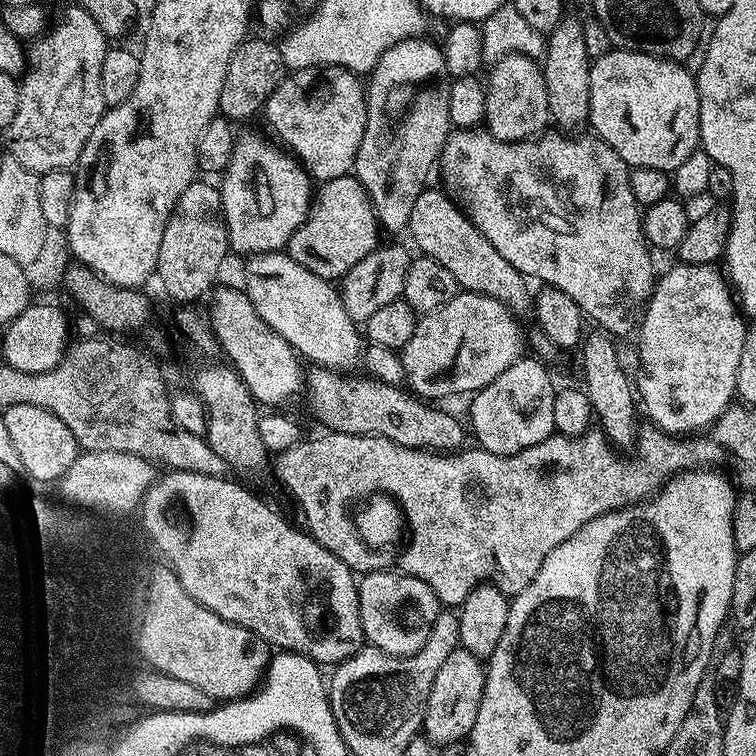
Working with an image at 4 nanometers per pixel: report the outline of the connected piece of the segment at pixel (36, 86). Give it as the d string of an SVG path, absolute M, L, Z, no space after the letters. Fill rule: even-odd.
M77 6L66 9L64 17L52 26L33 39L27 49L28 67L20 80L18 114L14 114L14 122L10 122L6 130L7 155L37 174L63 168L75 169L90 134L94 134L94 126L98 126L106 111L102 98L102 58L106 58L108 53L109 37L85 8Z

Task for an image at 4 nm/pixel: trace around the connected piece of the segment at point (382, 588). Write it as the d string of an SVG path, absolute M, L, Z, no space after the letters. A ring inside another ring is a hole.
M377 570L359 577L358 610L362 618L365 641L371 647L382 650L386 654L405 657L422 650L422 646L426 646L426 638L430 638L430 630L434 626L434 618L441 612L442 605L436 599L434 590L430 590L430 586L426 586L426 582L422 582L413 576L408 576L402 570L395 571L383 572L383 570Z

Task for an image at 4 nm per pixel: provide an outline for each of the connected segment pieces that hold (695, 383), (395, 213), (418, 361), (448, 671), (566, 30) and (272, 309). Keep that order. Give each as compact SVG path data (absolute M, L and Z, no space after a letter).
M673 263L668 273L661 275L652 289L652 296L638 324L640 336L640 377L635 377L642 412L655 427L677 438L685 434L700 434L712 427L733 403L738 378L738 358L742 358L742 342L746 331L734 293L716 264Z
M417 38L417 39L408 39L404 41L398 42L396 45L390 46L388 49L385 50L385 52L382 54L380 58L377 60L377 64L374 66L372 72L370 75L367 77L366 80L366 99L368 101L368 117L366 118L366 130L362 134L362 142L358 146L358 154L356 155L356 167L354 169L354 175L357 180L359 180L360 185L364 187L366 190L366 194L372 199L372 209L374 210L374 214L376 215L376 223L379 225L381 229L385 232L404 232L405 229L408 227L408 223L410 222L410 210L414 210L414 202L418 198L418 194L422 194L424 192L424 189L426 185L429 183L428 180L428 175L431 174L432 168L433 172L434 169L437 167L439 158L440 158L440 152L444 148L444 143L448 141L448 133L450 131L450 125L448 123L448 97L445 95L445 93L442 91L442 84L440 88L440 76L443 77L445 75L445 70L444 70L444 49L441 47L439 43L436 44L431 44L430 39L428 38Z
M463 290L438 310L423 313L410 342L400 352L407 387L428 402L440 402L443 396L460 396L463 392L481 392L525 355L524 332L516 315L507 304L481 292Z
M457 647L442 662L438 674L434 678L434 686L430 686L430 698L424 711L423 735L433 745L459 744L472 732L474 718L478 718L478 706L484 693L484 673L486 664L483 659L470 650Z
M565 15L554 26L554 30L547 33L546 47L542 53L542 71L544 81L546 82L546 98L548 99L548 114L551 123L557 129L568 130L564 128L580 128L589 123L588 111L590 110L590 78L588 69L590 67L590 58L586 54L586 42L582 38L582 20L581 17Z
M284 250L257 252L247 257L245 264L248 265L244 268L243 291L247 292L254 310L258 310L262 322L266 322L266 326L273 328L278 334L282 334L282 338L286 338L286 342L290 342L290 346L297 356L305 361L312 360L308 362L313 365L331 368L333 372L345 374L351 373L353 371L351 368L356 363L358 365L361 363L361 329L358 327L357 321L352 320L350 314L346 314L346 308L340 298L337 285L333 281L323 280L318 274L306 270L306 266L302 266Z

